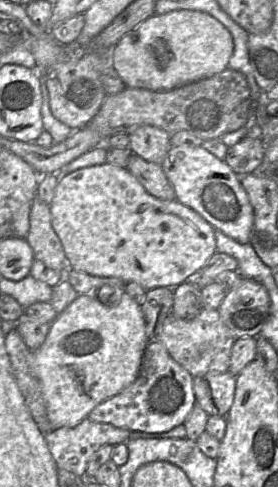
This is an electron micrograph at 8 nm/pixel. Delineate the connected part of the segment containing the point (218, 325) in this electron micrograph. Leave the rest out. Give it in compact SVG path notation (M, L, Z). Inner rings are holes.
M202 308L196 317L189 320L176 318L173 314L168 315L155 340L160 341L170 356L193 377L197 377L228 371L236 338L222 321L218 309Z

